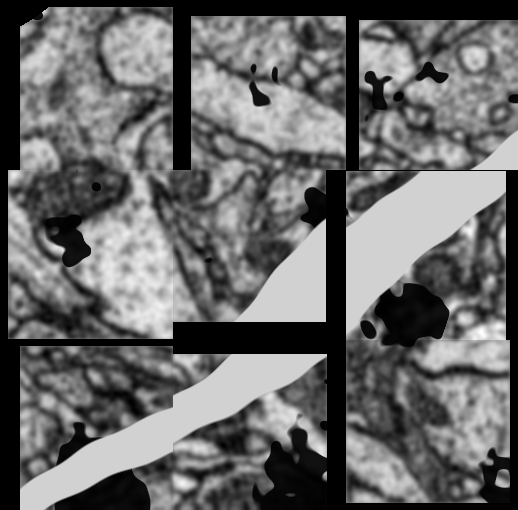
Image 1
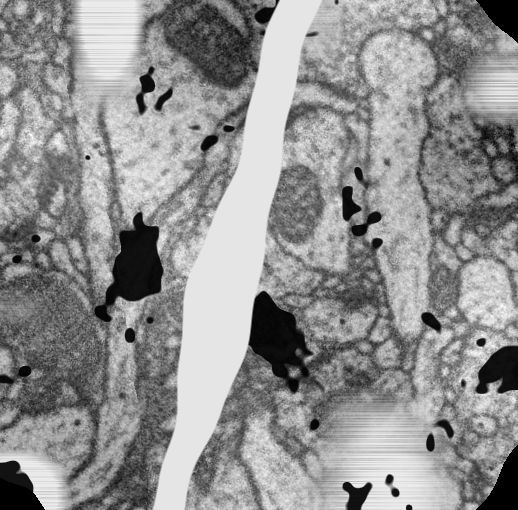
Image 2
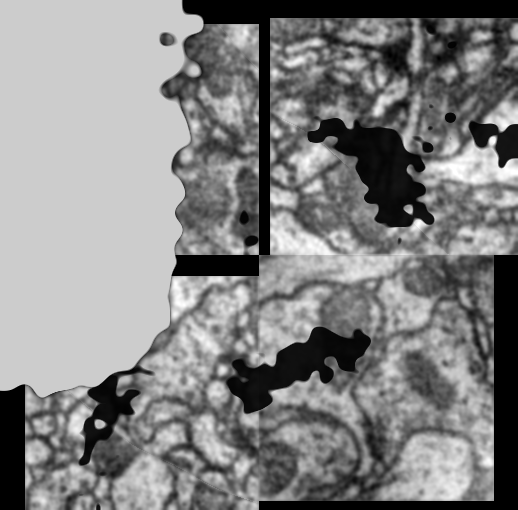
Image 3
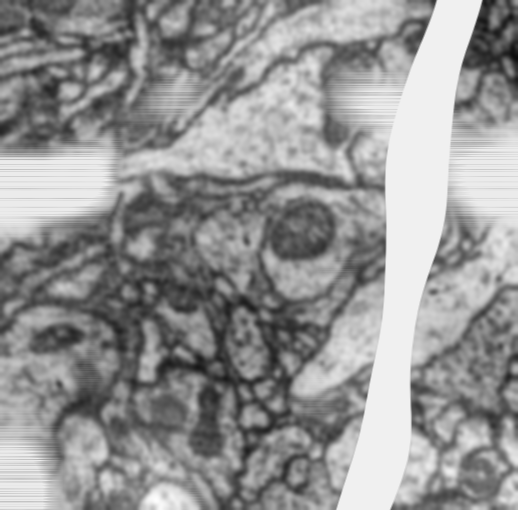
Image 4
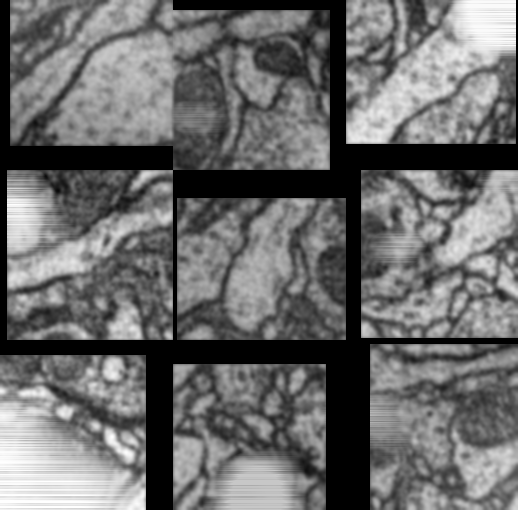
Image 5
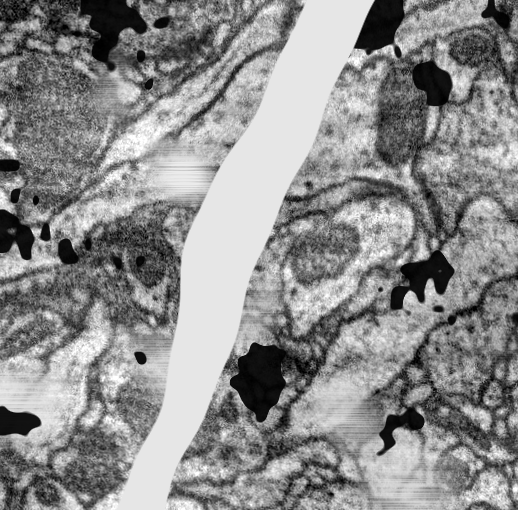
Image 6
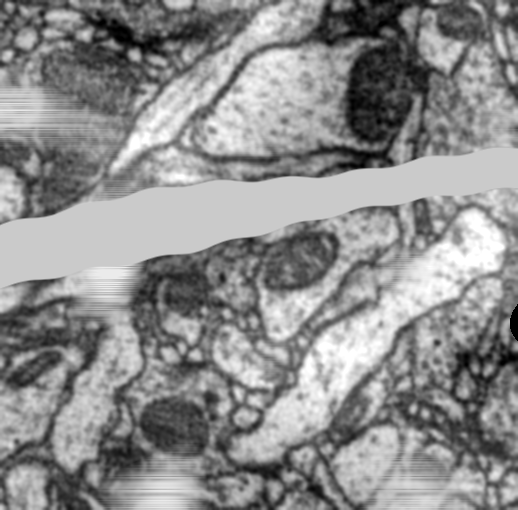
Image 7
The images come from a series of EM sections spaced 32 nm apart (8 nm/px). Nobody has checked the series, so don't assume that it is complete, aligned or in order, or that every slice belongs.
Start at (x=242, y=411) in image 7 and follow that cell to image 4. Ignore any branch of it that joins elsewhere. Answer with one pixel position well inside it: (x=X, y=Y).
(x=253, y=416)

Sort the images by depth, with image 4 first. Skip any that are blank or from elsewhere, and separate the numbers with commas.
4, 3, 1, 2, 6, 5, 7

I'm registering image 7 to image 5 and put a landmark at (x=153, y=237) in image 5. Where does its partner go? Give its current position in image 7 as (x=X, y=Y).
(x=152, y=269)

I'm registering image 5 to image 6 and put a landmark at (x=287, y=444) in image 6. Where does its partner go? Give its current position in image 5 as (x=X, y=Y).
(x=451, y=260)

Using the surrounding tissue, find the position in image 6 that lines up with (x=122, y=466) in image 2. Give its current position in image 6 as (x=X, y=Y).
(x=6, y=280)

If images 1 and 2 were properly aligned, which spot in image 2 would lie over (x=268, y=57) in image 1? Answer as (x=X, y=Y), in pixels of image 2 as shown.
(x=449, y=187)

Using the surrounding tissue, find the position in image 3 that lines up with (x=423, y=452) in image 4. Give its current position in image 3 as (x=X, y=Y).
(x=159, y=479)

